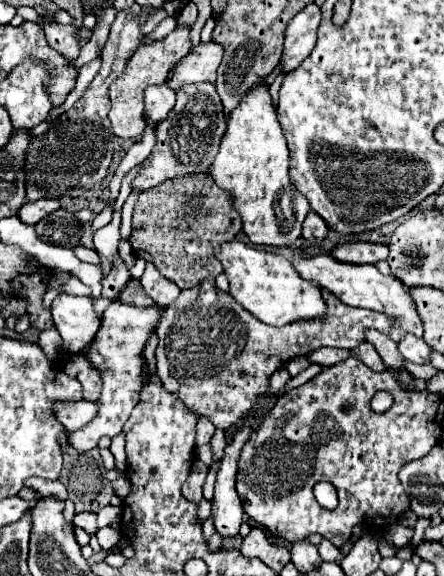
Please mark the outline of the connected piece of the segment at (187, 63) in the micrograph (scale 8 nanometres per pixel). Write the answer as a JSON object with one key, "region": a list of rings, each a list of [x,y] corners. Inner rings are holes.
{"region":[[[199,43],[191,49],[187,57],[183,57],[168,74],[167,85],[174,91],[187,84],[207,81],[215,83],[217,67],[223,59],[223,47],[219,43]]]}

